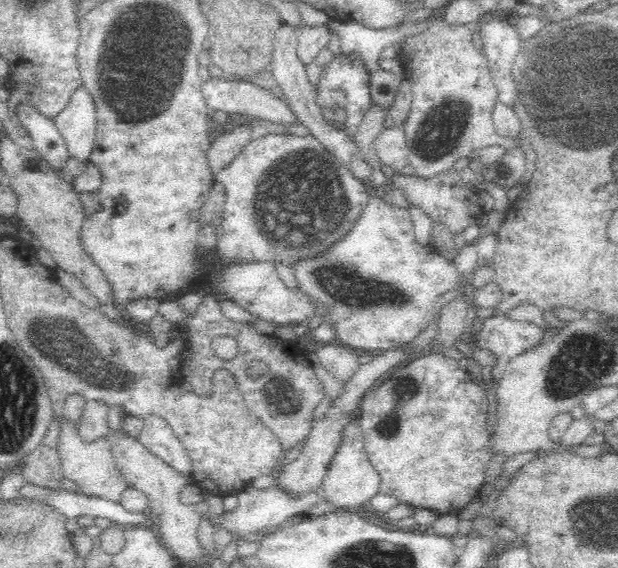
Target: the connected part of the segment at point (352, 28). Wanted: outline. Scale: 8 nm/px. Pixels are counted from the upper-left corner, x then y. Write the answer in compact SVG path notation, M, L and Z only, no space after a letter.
M337 19L327 21L329 29L333 29L333 33L337 33L341 39L341 53L349 55L357 51L365 61L365 65L369 67L369 71L379 67L379 59L385 49L401 45L405 35L425 29L427 23L429 19L407 25L399 23L391 29L369 29L357 21L337 21Z

